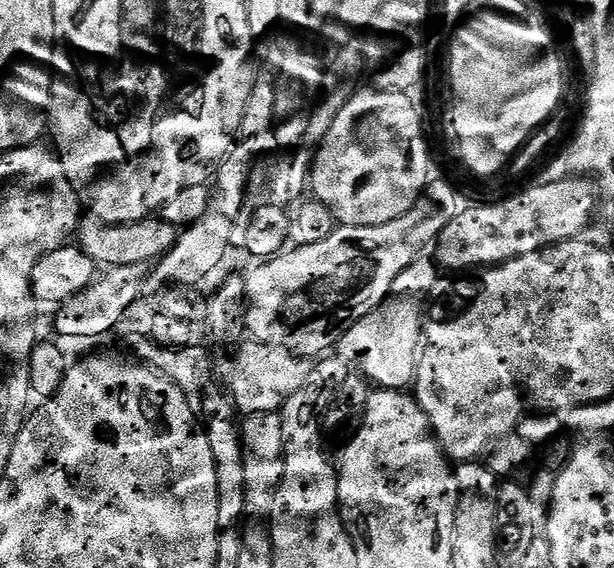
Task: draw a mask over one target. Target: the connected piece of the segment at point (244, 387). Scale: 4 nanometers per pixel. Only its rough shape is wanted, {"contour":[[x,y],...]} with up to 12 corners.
{"contour":[[243,341],[230,397],[244,416],[278,412],[313,363]]}

